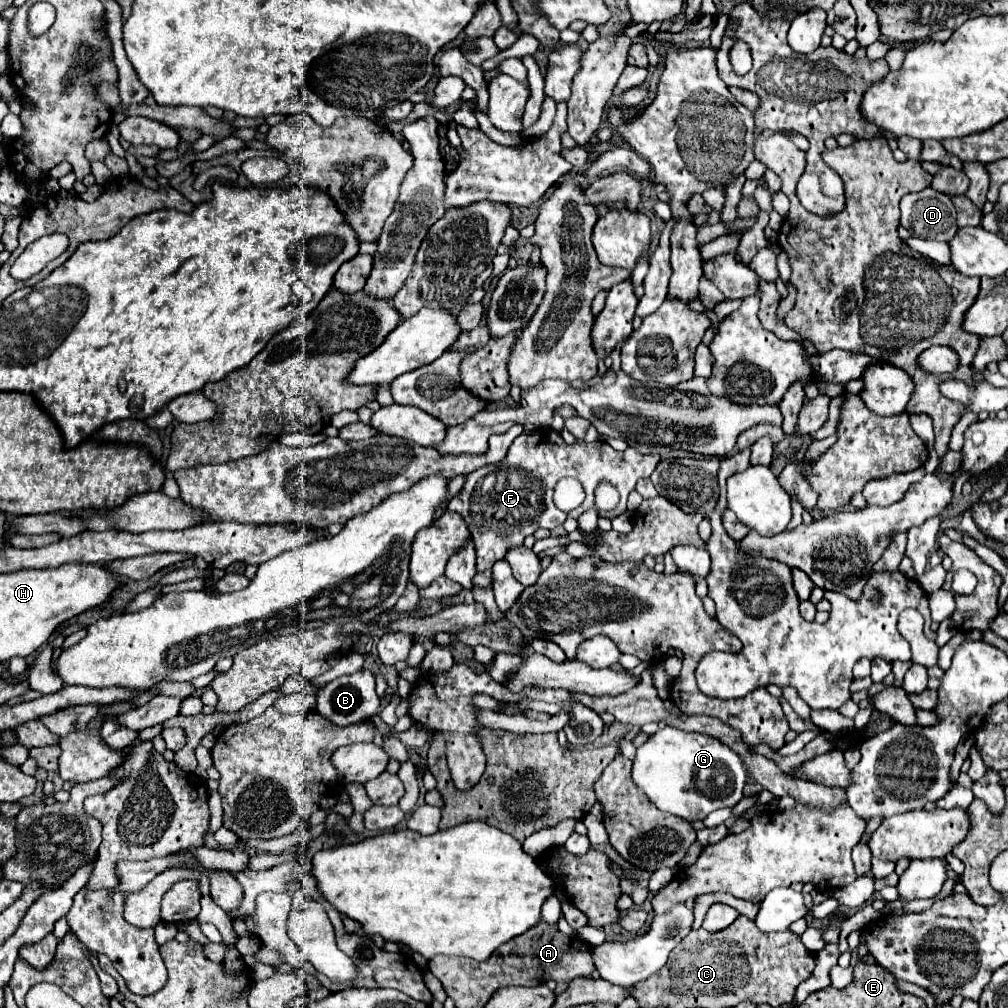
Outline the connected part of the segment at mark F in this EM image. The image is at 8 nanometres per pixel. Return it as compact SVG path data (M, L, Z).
M541 427L531 433L521 433L509 447L509 453L503 461L485 465L467 475L463 489L449 501L449 507L471 507L471 513L463 513L467 527L471 529L471 537L477 551L477 571L485 571L493 567L495 561L503 559L505 553L513 547L521 547L525 537L533 535L537 529L555 529L563 525L565 517L553 505L553 487L563 477L575 477L581 481L587 499L581 507L571 511L571 517L577 519L581 513L593 509L593 491L599 481L613 483L619 493L621 501L613 511L599 513L601 517L615 519L617 515L625 513L627 497L635 489L639 479L647 479L659 463L659 455L641 455L635 449L615 451L607 441L585 443L577 439L575 445L567 445L563 437L551 429Z

